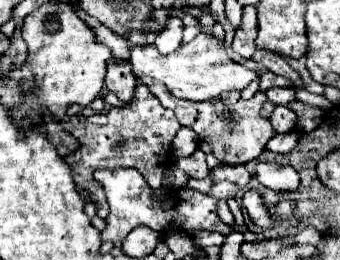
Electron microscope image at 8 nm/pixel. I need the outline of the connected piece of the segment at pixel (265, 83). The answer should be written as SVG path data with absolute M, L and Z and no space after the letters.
M270 71L262 73L262 77L260 77L260 89L262 89L262 91L266 91L266 89L270 89L270 87L274 87L274 85L292 87L292 83L290 83L290 81L286 81L284 77L280 77L280 75L276 75L276 73L270 73Z

